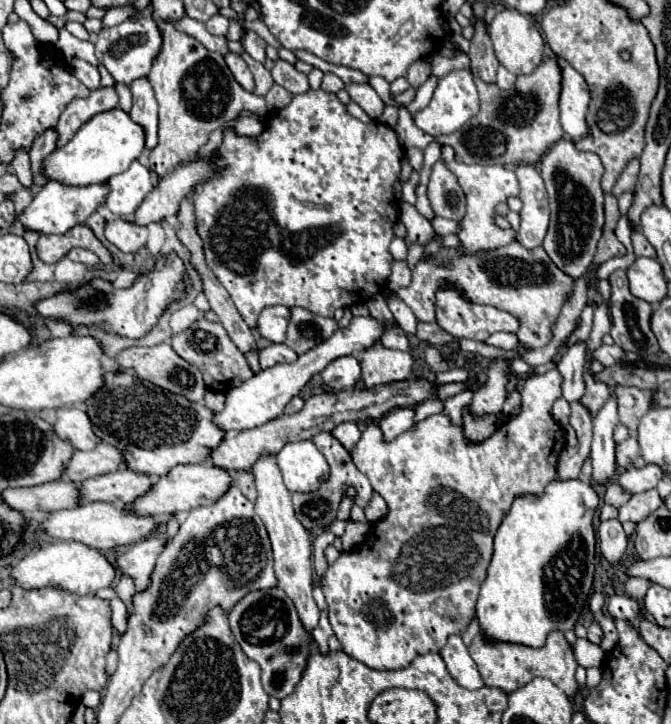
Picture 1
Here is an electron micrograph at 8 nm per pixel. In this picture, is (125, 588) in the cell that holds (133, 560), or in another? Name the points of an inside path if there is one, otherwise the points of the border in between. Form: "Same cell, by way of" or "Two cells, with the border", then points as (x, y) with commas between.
Two cells, with the border (120, 574), (131, 575), (135, 579), (137, 592)

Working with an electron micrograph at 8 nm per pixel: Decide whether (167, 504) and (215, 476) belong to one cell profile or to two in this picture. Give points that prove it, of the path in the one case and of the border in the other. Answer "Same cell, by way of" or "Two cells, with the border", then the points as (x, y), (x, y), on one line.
Same cell, by way of (191, 492)

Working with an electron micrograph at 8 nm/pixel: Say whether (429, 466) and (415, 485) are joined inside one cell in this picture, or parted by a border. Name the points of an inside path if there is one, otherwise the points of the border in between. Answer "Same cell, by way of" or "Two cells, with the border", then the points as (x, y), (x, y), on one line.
Same cell, by way of (419, 476)

